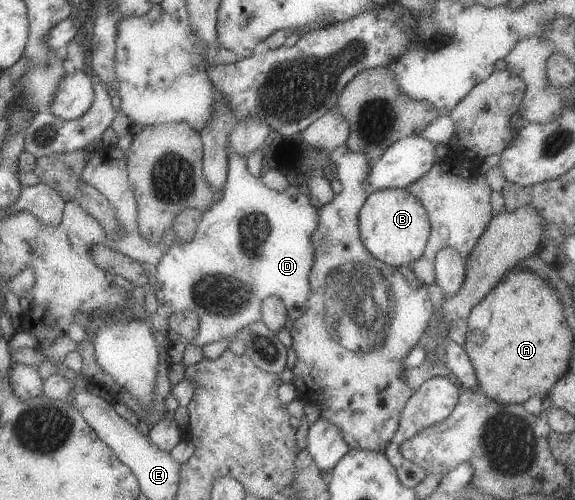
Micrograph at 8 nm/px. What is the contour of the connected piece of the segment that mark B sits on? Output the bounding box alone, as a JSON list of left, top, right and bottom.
[358,188,431,267]

